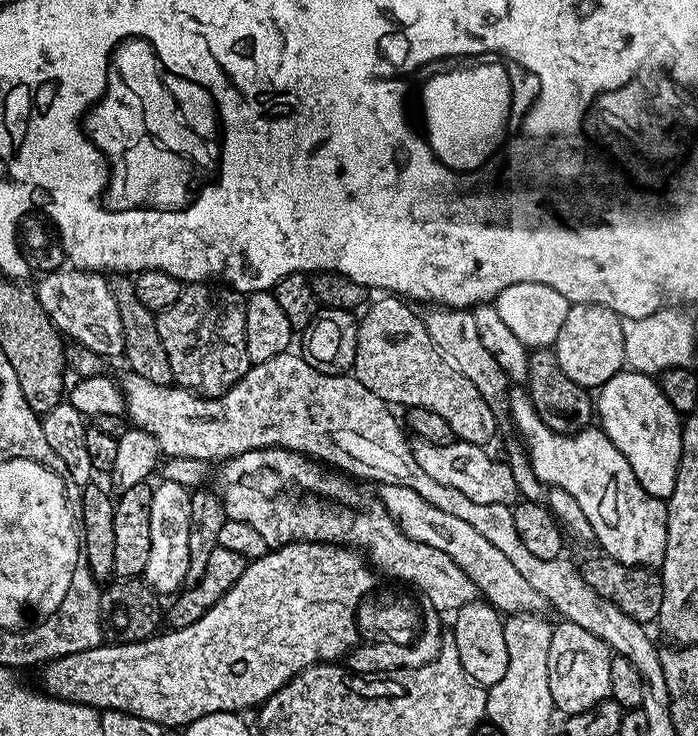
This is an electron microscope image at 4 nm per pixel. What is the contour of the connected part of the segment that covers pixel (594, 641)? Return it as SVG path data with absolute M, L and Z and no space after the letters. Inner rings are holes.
M567 622L557 623L552 629L550 638L550 662L548 677L550 678L550 698L552 707L565 717L588 711L596 704L611 697L610 662L614 653L590 630L582 630L582 626L574 626Z

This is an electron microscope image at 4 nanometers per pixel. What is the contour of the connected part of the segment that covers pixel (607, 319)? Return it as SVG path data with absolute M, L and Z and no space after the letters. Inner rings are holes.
M573 304L566 314L566 322L562 322L562 330L558 330L554 351L562 370L566 370L574 382L589 390L599 389L625 367L622 317L606 306Z

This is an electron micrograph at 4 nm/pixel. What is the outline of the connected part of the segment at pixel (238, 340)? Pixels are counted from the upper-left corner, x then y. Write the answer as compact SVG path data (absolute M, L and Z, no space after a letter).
M189 283L181 291L178 302L157 315L156 325L166 358L170 358L172 379L179 387L202 396L220 396L248 373L250 361L246 354L246 300L241 293L227 286Z

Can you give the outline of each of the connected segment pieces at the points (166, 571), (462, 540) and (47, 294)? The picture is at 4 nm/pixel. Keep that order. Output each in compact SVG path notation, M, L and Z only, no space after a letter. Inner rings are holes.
M164 480L152 489L150 502L150 562L146 562L143 581L157 594L172 592L176 594L185 587L184 579L190 564L190 546L187 545L190 534L189 489L178 482Z
M385 483L385 488L378 492L378 498L386 506L386 510L396 519L397 526L414 542L422 542L426 546L434 546L434 550L442 550L463 570L474 582L477 593L501 614L514 612L543 613L546 608L544 599L514 570L510 558L502 554L491 542L486 542L474 526L462 522L462 518L454 518L454 514L445 514L438 506L430 506L426 498L422 498L414 490L404 484Z
M72 267L69 273L41 277L35 285L36 297L61 335L69 341L76 340L72 342L98 353L101 358L119 357L124 350L122 317L118 314L118 302L114 302L108 282L107 275Z

